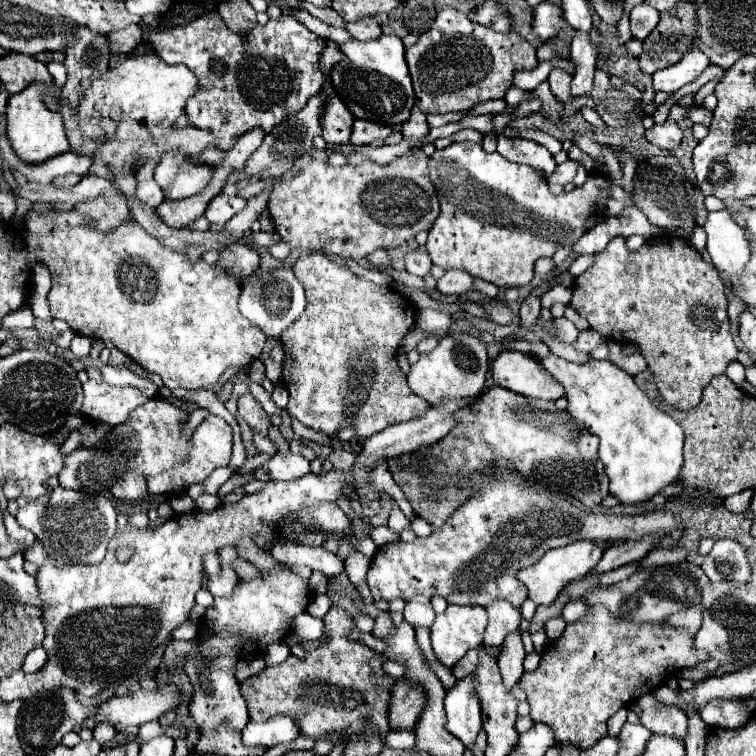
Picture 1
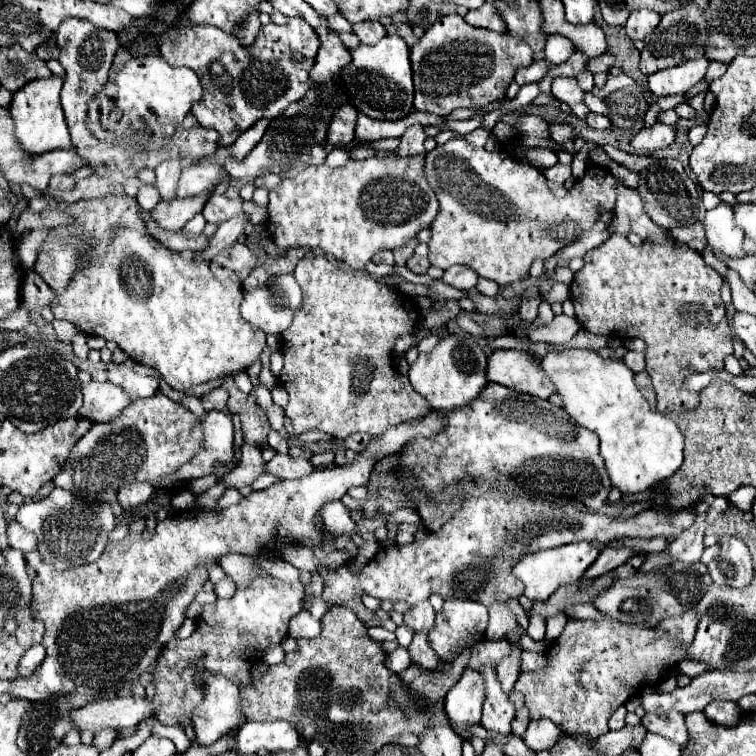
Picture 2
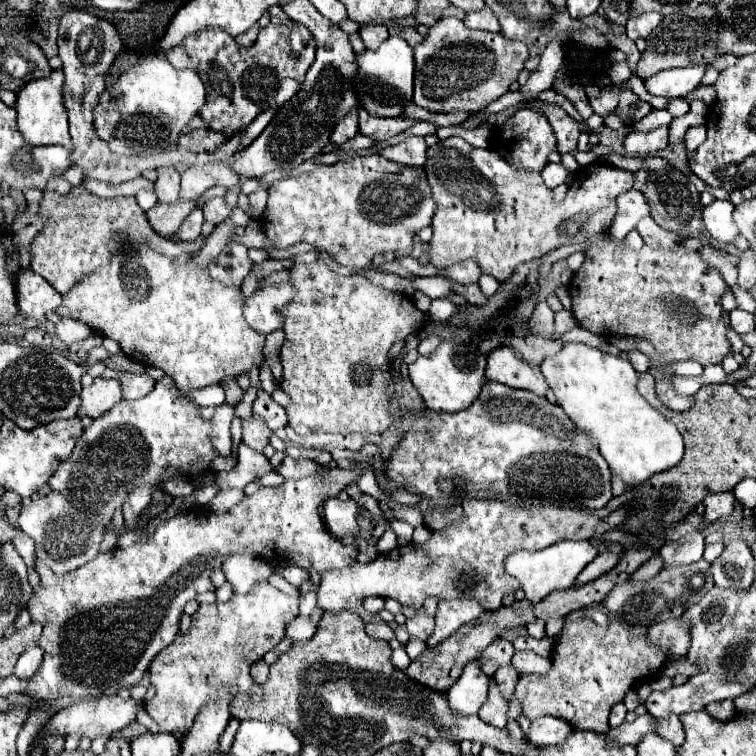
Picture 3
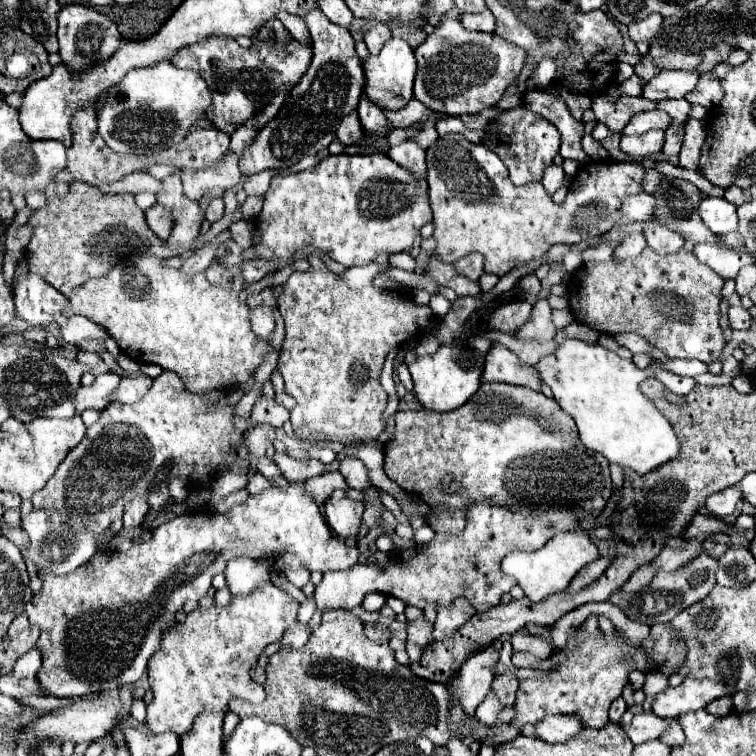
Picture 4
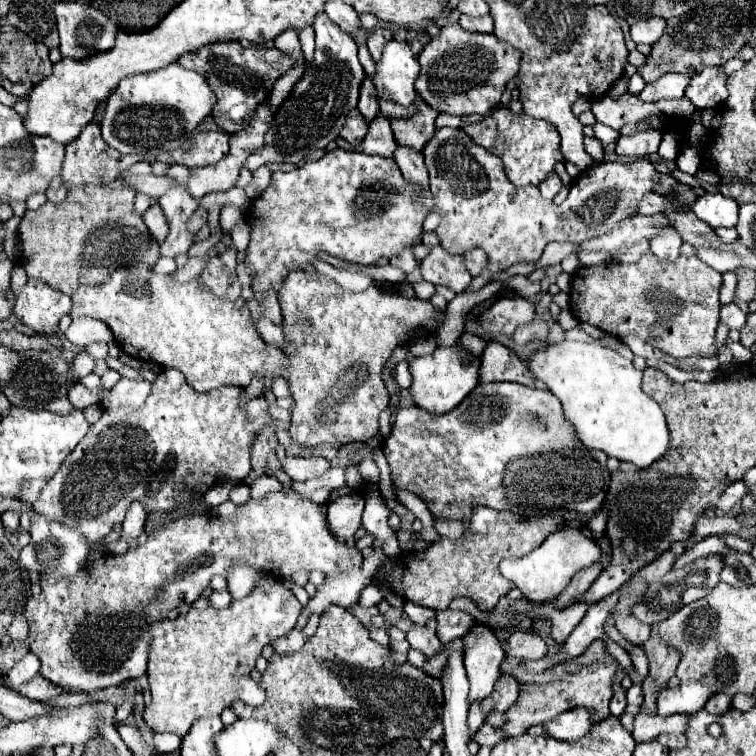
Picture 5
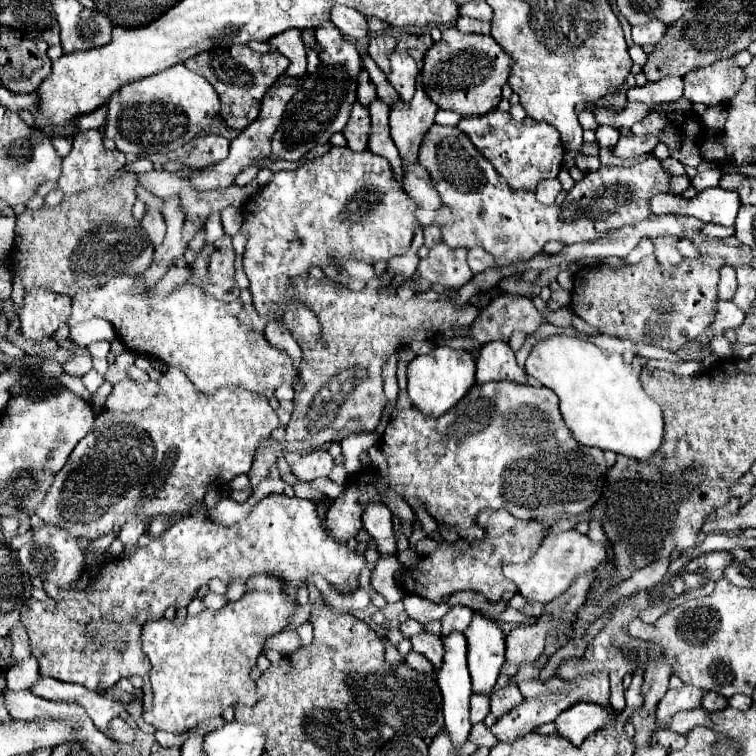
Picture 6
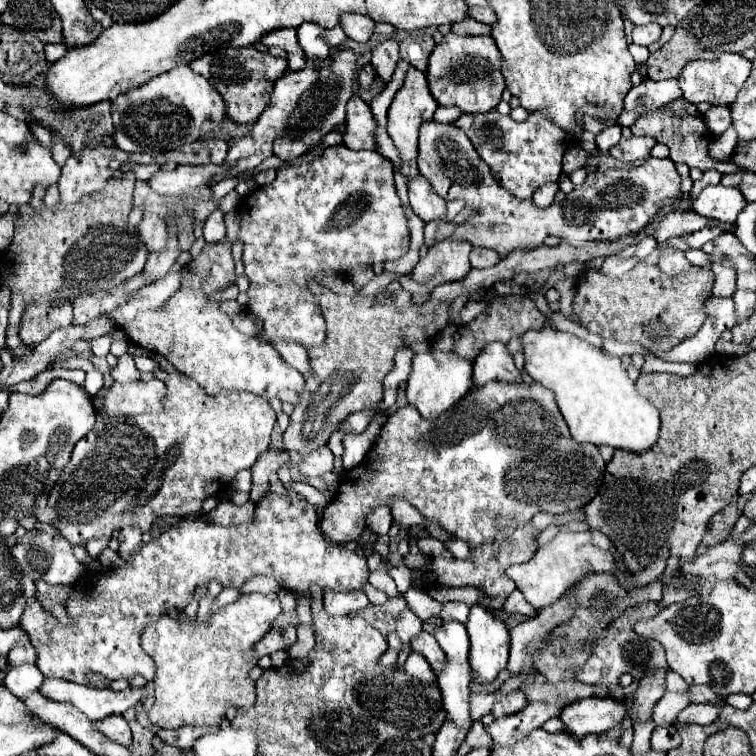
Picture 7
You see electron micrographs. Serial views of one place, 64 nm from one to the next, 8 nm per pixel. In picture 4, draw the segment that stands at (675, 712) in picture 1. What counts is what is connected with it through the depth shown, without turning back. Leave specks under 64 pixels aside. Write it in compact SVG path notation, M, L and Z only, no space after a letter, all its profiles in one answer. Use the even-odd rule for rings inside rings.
M676 724L674 728L670 728L670 732L664 732L662 736L660 736L660 740L664 742L664 744L668 744L668 746L682 746L684 744L684 732L682 732L682 728Z

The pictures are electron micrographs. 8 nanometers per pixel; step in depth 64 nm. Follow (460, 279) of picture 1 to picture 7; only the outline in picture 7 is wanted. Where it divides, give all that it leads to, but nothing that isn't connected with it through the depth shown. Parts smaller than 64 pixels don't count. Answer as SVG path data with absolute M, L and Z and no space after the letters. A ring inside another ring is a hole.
M472 248L472 252L470 252L472 268L490 268L496 262L500 262L500 256L498 256L498 252L494 252L490 248Z

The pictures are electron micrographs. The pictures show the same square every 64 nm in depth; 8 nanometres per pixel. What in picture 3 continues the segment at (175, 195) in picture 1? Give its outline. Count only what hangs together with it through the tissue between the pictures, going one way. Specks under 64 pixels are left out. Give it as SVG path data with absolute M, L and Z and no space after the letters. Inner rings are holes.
M232 160L206 164L206 166L190 166L182 172L182 190L180 198L198 200L212 186L234 188L240 184L240 176L232 170Z

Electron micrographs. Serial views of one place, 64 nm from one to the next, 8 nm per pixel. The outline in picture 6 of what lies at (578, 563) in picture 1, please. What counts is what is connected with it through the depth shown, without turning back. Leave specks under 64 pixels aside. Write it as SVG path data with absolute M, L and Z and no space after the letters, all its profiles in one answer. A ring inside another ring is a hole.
M566 530L556 536L544 538L544 542L536 550L536 554L526 564L506 564L504 576L518 586L518 592L528 602L548 604L554 598L562 596L568 590L568 586L574 582L576 576L590 572L590 570L596 570L606 560L608 560L608 556L602 546L594 544L586 534L580 534L576 530Z

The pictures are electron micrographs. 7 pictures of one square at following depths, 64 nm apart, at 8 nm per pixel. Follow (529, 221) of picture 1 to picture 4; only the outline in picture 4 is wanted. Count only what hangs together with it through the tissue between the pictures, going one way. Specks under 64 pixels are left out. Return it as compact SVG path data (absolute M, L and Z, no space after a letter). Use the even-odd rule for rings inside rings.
M462 134L440 136L426 150L428 164L428 194L434 210L434 238L436 252L446 262L456 262L470 252L482 252L486 262L484 270L496 276L510 272L514 266L540 258L554 244L578 244L608 232L620 218L622 200L630 194L642 192L642 178L646 168L638 162L588 162L572 180L568 196L562 204L554 204L546 196L540 182L514 186L504 162L482 144L468 142Z

